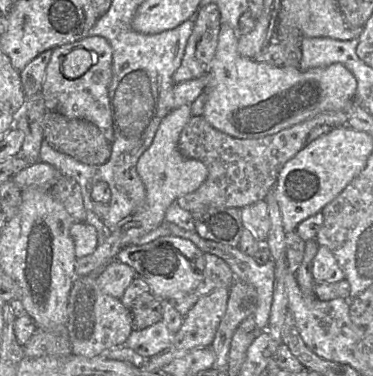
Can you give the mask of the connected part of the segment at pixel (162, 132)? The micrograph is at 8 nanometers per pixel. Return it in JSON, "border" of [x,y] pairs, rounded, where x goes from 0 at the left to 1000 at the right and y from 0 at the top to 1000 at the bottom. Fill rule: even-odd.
{"border":[[[509,279],[480,282],[450,301],[432,322],[402,391],[378,412],[367,434],[367,460],[389,492],[391,529],[362,564],[332,577],[298,612],[279,646],[265,649],[244,676],[206,686],[204,734],[231,734],[263,710],[311,689],[314,676],[338,654],[357,652],[367,636],[421,609],[442,588],[450,551],[491,519],[534,500],[558,468],[558,449],[534,426],[496,418],[480,399],[488,346],[515,311]]]}

